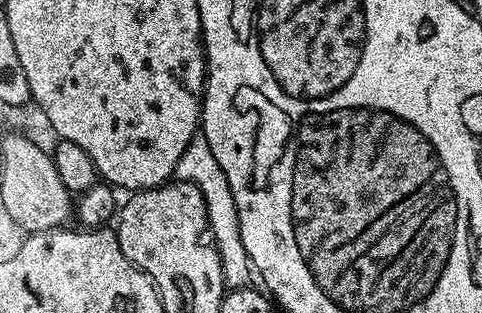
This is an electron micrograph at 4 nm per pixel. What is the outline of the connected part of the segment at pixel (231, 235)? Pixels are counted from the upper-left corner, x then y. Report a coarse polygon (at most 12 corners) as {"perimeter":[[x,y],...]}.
{"perimeter":[[197,133],[174,179],[194,183],[207,204],[225,285],[244,289],[253,269],[227,176]]}

